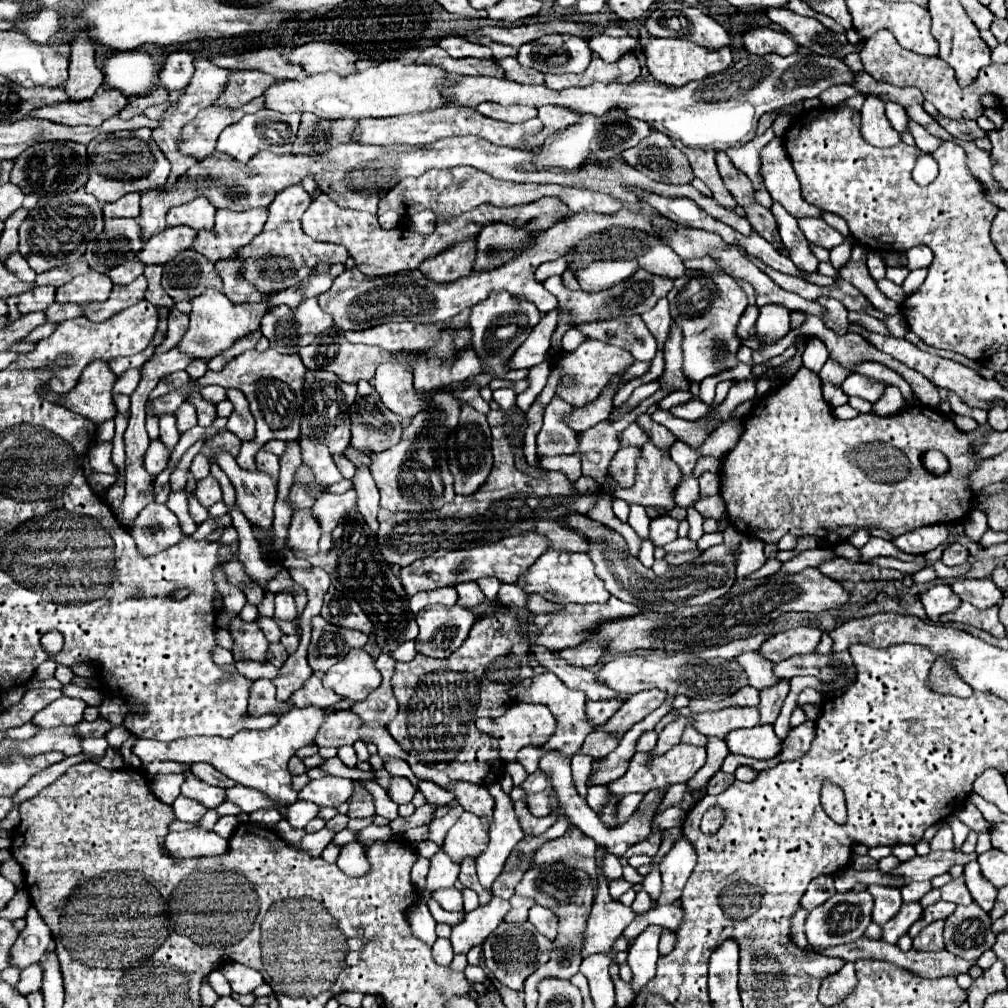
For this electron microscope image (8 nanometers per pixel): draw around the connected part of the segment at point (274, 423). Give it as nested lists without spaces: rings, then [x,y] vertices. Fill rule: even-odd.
[[[272,348],[266,352],[248,350],[226,364],[222,372],[208,370],[200,380],[194,380],[192,384],[172,390],[152,402],[154,414],[166,414],[176,412],[178,406],[192,394],[192,390],[200,390],[208,384],[218,384],[222,388],[238,388],[244,392],[244,396],[250,402],[250,412],[256,418],[256,444],[266,444],[268,440],[298,440],[300,436],[300,416],[302,416],[302,380],[304,380],[304,364],[298,354],[280,354]]]

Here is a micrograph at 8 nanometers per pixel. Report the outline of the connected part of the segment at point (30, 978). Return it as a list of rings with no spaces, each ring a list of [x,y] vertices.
[[[32,964],[20,972],[20,980],[14,986],[14,990],[18,990],[22,996],[28,996],[30,992],[40,990],[40,986],[42,986],[42,968],[40,964]]]

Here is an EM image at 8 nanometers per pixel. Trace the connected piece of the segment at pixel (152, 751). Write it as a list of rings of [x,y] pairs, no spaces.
[[[292,706],[288,712],[278,714],[278,722],[268,730],[240,730],[232,738],[192,736],[192,738],[174,740],[174,742],[138,740],[134,746],[134,754],[142,760],[142,764],[148,764],[154,760],[158,760],[158,762],[172,760],[172,762],[182,762],[182,764],[206,762],[242,786],[256,788],[260,792],[268,794],[272,800],[282,800],[286,804],[294,804],[296,792],[292,790],[292,784],[290,784],[292,774],[288,772],[286,764],[298,748],[314,742],[314,736],[324,718],[326,718],[326,712],[320,708]]]

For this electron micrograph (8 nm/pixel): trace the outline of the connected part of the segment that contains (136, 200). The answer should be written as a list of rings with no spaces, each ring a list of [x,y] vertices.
[[[130,192],[114,204],[104,204],[102,210],[106,218],[136,218],[140,214],[140,194]]]

